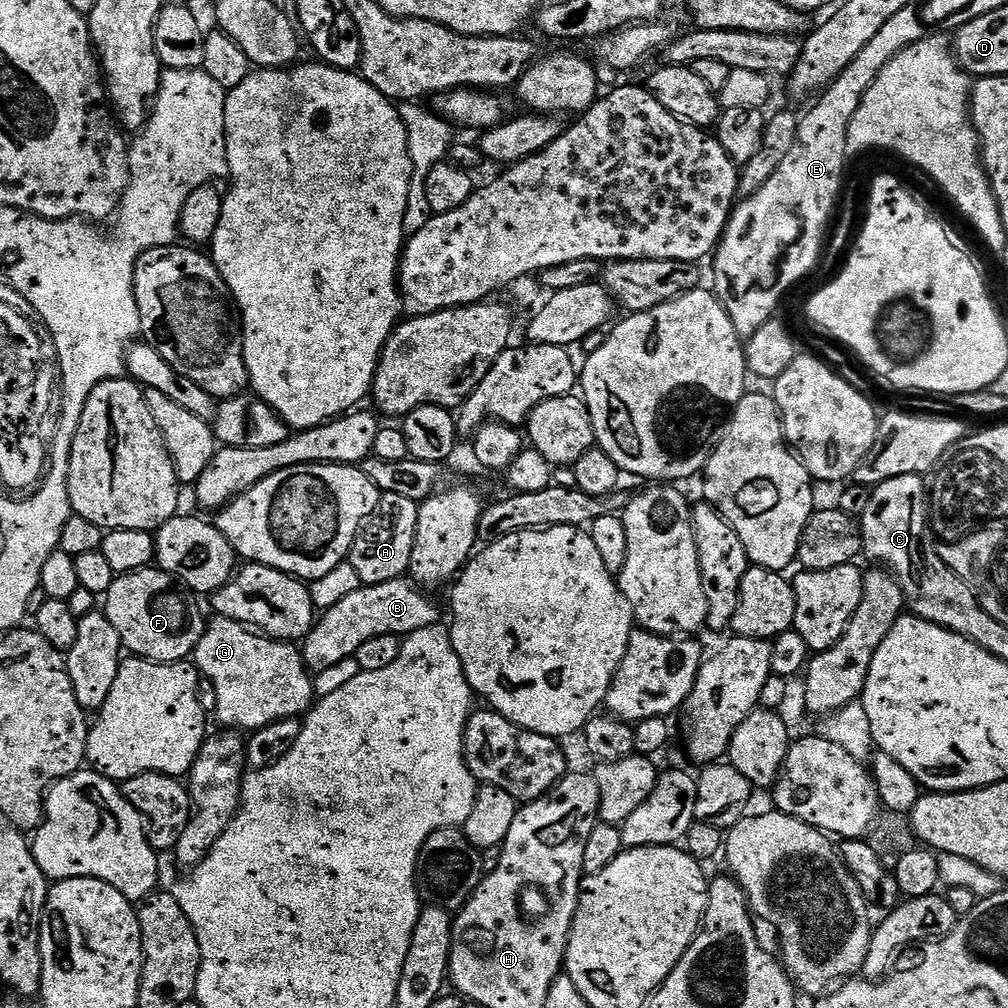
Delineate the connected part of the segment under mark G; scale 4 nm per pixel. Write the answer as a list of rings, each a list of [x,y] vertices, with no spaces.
[[[216,618],[205,627],[202,638],[198,642],[194,653],[194,663],[203,679],[208,680],[212,683],[212,692],[216,695],[216,716],[218,719],[224,723],[223,727],[228,730],[243,730],[245,733],[251,734],[258,731],[262,726],[267,724],[273,724],[279,720],[295,720],[297,718],[303,717],[307,713],[308,709],[312,707],[314,703],[314,693],[313,693],[313,673],[310,671],[307,664],[304,663],[304,658],[301,649],[297,647],[295,643],[285,642],[282,640],[274,640],[270,636],[263,634],[257,634],[253,629],[234,622],[233,620],[226,620],[223,618]]]

